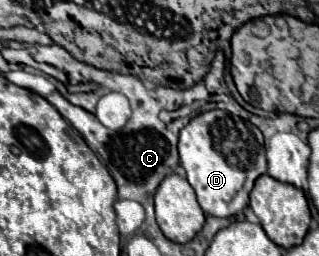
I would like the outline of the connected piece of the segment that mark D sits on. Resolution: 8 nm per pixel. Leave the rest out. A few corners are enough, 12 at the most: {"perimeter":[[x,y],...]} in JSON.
{"perimeter":[[225,110],[179,134],[207,216],[231,218],[267,172],[261,130]]}

